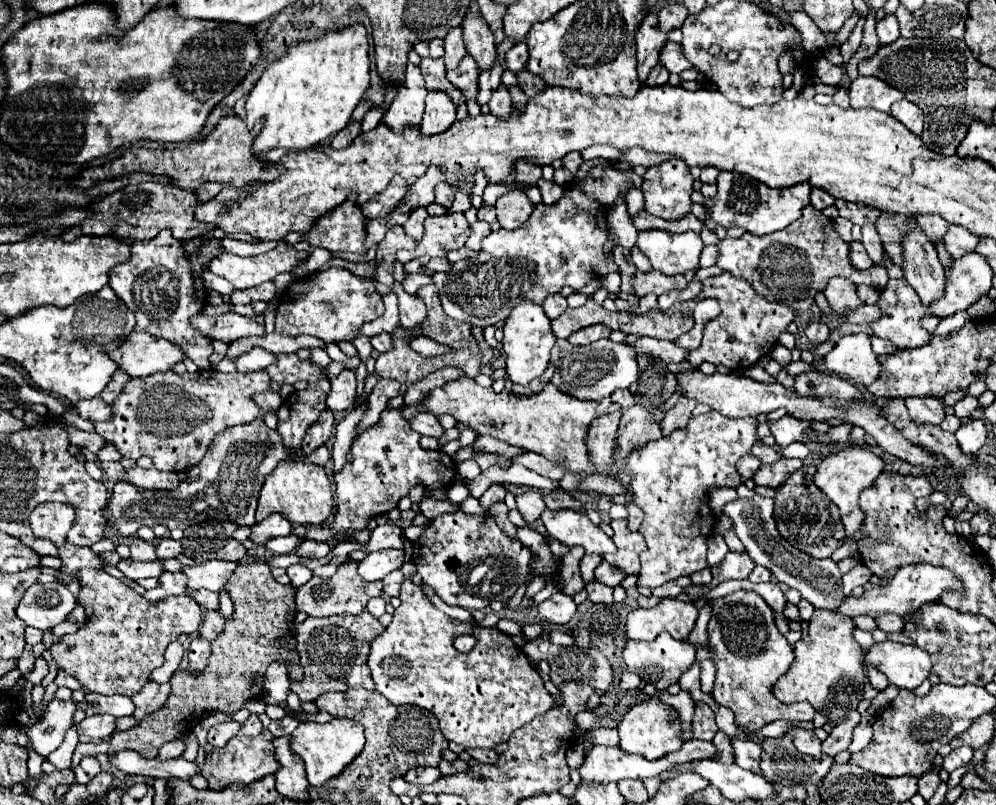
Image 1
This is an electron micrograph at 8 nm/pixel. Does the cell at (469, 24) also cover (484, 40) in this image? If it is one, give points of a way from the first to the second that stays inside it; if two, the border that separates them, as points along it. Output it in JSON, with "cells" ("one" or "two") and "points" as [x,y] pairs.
{"cells":"one","points":[[483,33]]}

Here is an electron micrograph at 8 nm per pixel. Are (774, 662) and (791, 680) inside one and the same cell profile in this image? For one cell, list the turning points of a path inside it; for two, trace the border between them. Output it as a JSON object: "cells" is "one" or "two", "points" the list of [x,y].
{"cells":"two","points":[[793,647],[794,662],[790,665],[788,671],[776,681],[771,692],[776,699],[779,699],[786,705],[808,702],[815,709],[815,712]]}

